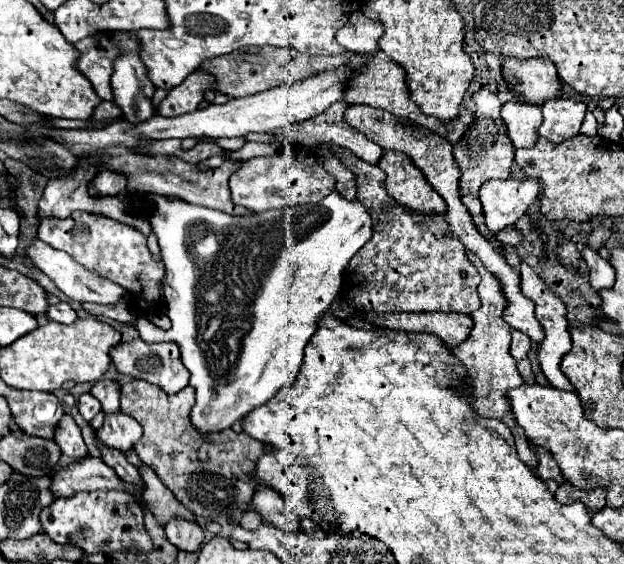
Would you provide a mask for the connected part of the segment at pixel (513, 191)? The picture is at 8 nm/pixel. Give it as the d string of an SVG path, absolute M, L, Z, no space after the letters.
M487 180L479 190L489 232L515 224L539 194L537 180Z

